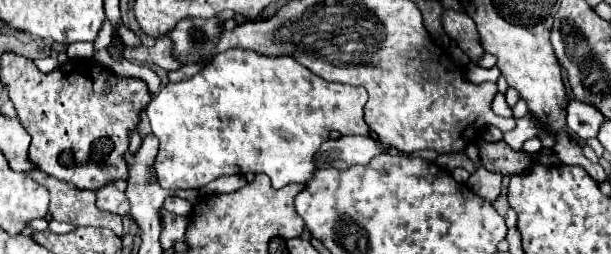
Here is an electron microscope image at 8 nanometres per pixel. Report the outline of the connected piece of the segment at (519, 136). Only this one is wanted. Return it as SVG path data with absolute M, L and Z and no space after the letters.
M526 114L522 118L516 118L516 128L504 134L504 142L512 150L522 150L522 144L534 136L538 136L538 120L532 114Z

